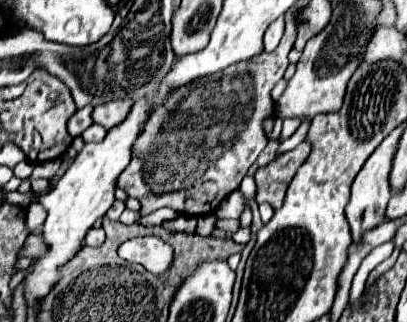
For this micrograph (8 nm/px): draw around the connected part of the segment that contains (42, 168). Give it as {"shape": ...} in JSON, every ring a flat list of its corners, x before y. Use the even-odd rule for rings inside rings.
{"shape":[[60,158,45,161,44,163,37,163,35,164,32,174,27,180,31,181,32,179,37,178,50,179,59,170,61,163,62,160]]}

